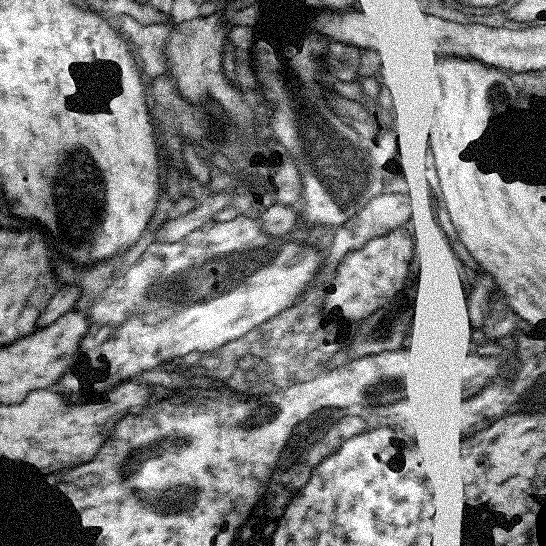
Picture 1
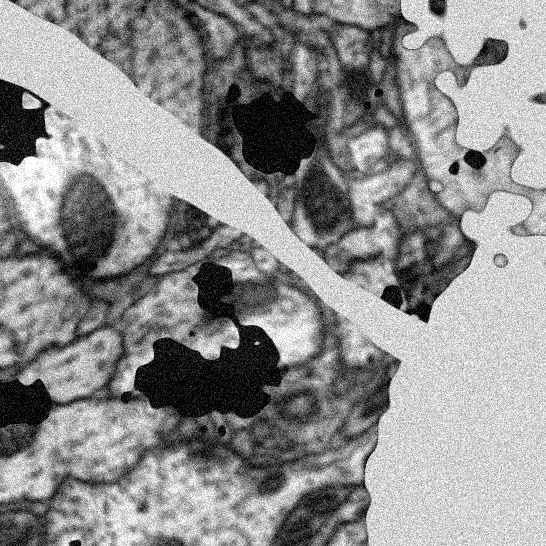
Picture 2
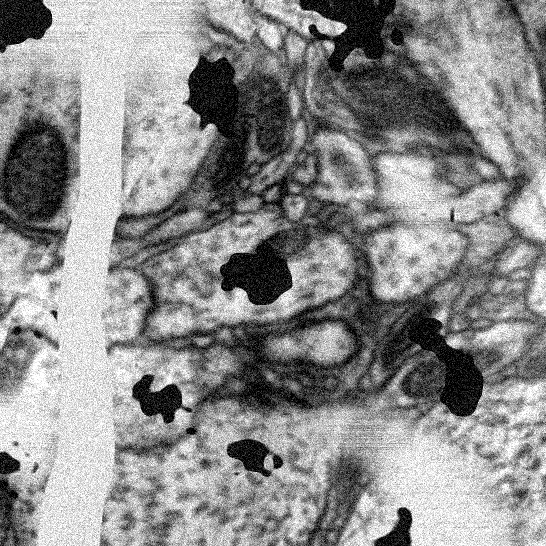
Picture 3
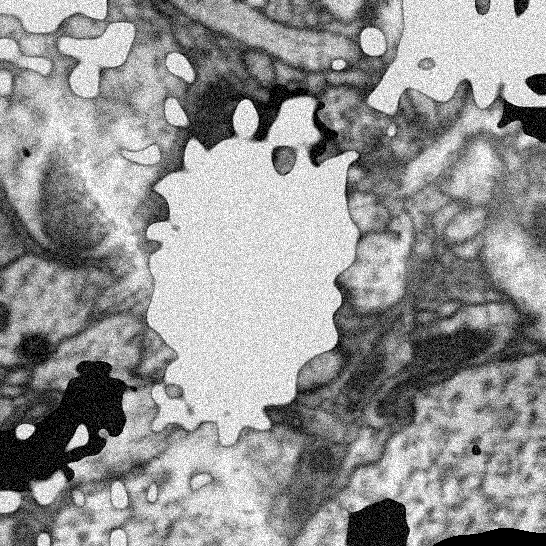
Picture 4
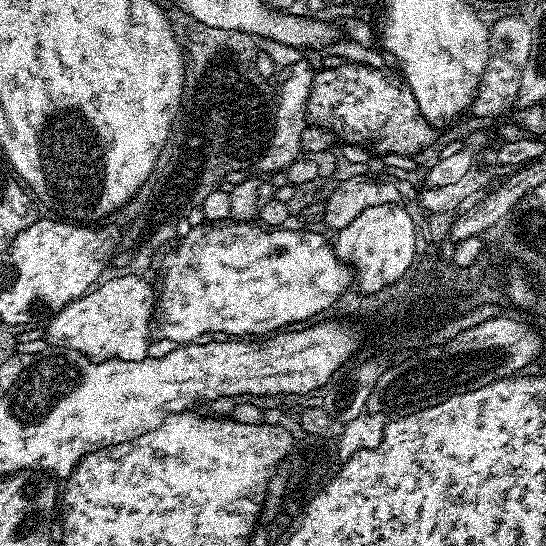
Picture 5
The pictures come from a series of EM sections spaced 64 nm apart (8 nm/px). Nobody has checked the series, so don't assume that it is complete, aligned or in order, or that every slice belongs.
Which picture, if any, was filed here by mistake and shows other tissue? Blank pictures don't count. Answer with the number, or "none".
none

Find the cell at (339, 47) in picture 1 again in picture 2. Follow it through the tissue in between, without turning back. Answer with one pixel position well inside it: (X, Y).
(355, 47)

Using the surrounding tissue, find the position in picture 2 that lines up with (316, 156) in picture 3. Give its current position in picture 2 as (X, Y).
(300, 188)

